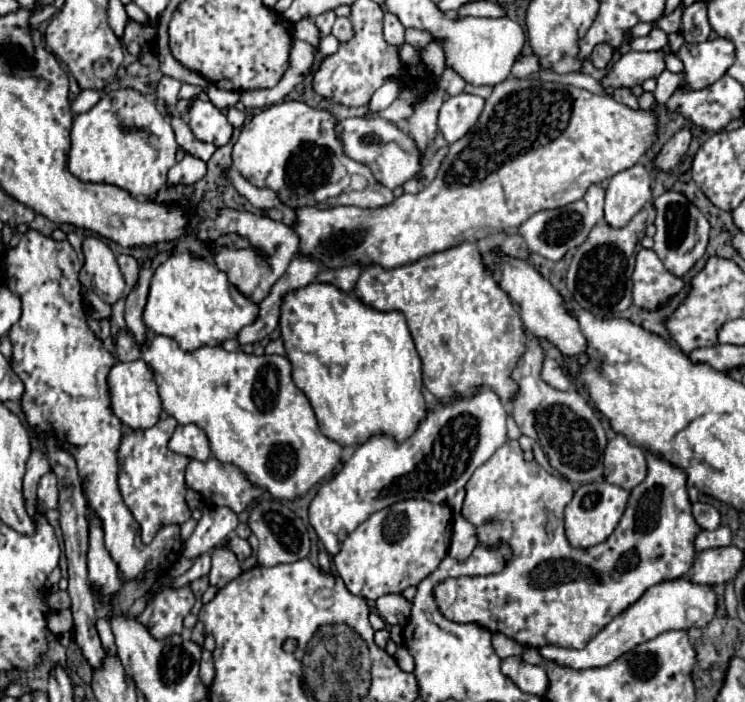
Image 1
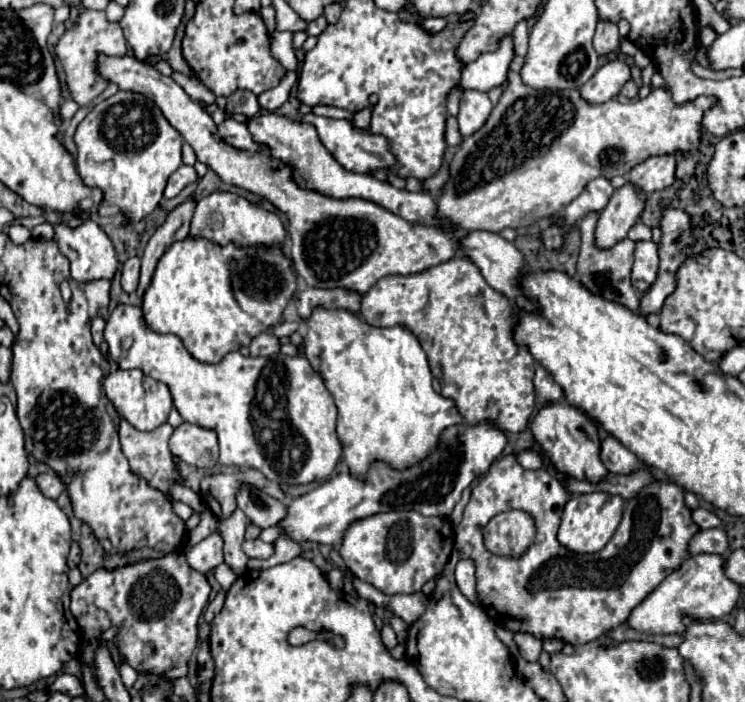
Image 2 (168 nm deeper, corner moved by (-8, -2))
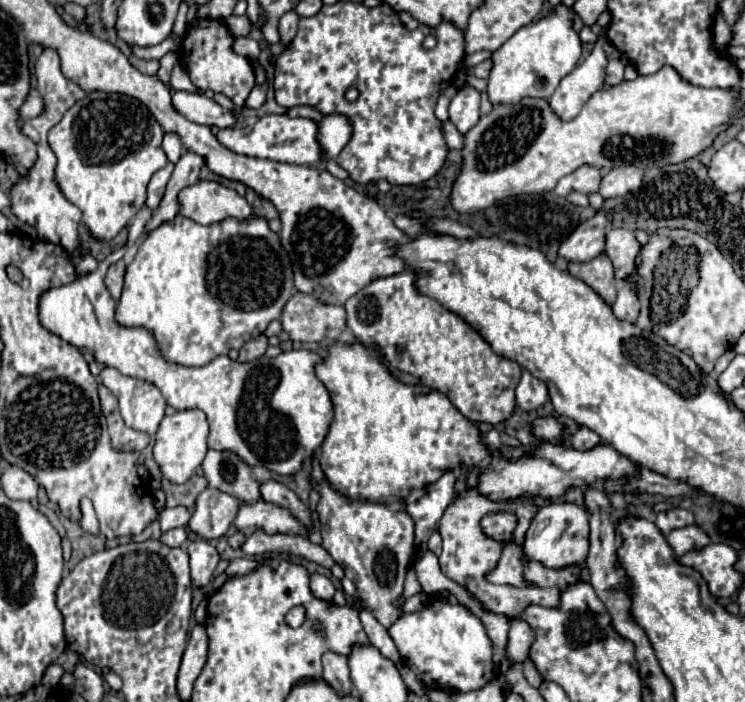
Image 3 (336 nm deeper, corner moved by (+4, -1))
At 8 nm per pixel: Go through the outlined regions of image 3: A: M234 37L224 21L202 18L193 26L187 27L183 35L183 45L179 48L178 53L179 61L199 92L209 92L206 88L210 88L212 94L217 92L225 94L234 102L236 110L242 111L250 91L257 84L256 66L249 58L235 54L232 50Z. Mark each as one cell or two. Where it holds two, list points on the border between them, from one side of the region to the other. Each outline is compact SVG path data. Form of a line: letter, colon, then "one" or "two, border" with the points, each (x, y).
A: one

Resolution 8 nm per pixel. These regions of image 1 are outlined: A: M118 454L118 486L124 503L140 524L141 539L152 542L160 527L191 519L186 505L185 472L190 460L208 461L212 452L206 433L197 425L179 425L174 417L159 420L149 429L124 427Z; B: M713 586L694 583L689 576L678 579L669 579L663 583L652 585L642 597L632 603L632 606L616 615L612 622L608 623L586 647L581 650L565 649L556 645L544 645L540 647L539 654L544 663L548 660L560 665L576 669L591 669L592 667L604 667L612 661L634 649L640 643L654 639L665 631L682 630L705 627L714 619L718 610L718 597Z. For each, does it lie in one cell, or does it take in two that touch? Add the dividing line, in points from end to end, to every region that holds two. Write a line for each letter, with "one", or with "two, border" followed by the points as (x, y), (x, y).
A: two, border (177, 424), (167, 445), (175, 452), (185, 454), (190, 459)
B: one

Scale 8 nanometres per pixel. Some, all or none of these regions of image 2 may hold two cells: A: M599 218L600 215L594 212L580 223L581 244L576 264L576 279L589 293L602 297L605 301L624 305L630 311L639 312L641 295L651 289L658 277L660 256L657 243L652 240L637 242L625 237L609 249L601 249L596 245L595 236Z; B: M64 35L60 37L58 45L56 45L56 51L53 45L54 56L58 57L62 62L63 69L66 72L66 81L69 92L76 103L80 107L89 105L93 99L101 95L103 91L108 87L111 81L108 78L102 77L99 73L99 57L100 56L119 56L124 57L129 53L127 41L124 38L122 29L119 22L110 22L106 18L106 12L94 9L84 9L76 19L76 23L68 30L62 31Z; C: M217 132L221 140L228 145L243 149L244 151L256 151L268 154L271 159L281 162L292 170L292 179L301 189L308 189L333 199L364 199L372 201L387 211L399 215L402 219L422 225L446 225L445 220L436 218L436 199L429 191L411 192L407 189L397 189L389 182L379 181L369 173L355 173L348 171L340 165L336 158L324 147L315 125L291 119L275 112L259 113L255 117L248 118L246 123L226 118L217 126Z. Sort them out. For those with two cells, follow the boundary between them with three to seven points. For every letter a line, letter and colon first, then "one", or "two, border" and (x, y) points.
A: two, border (637, 242), (633, 252), (630, 279), (631, 284), (641, 294)
B: one
C: two, border (245, 123), (252, 138), (262, 147), (262, 150)

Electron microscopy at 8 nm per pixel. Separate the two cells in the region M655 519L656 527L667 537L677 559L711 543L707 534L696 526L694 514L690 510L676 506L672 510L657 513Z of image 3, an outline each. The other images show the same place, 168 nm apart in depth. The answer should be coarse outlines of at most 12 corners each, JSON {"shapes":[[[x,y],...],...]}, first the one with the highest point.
{"shapes":[[[676,506],[657,513],[656,527],[665,536],[695,523],[690,510]],[[696,526],[671,530],[666,537],[677,559],[704,548],[710,538]]]}

